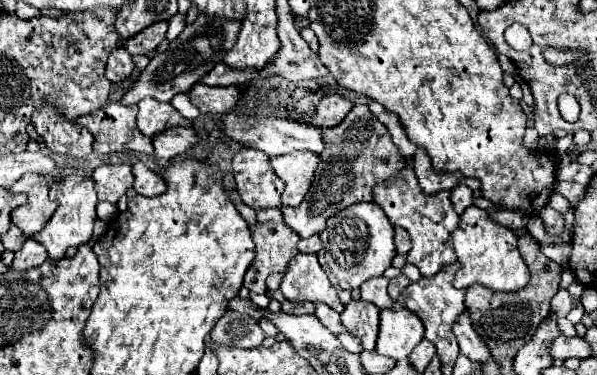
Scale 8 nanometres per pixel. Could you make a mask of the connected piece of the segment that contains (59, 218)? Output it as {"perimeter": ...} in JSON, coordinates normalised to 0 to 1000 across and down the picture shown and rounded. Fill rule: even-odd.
{"perimeter":[[[106,445],[95,467],[92,467],[92,488],[82,504],[82,525],[99,536],[95,563],[89,568],[89,579],[79,589],[79,600],[72,605],[72,616],[59,621],[59,637],[75,653],[82,691],[85,696],[99,696],[109,685],[109,669],[116,659],[129,659],[146,648],[146,637],[152,637],[156,621],[156,595],[162,584],[159,573],[159,547],[162,547],[162,515],[159,515],[159,483],[152,472],[152,461],[146,461],[139,445]]]}

